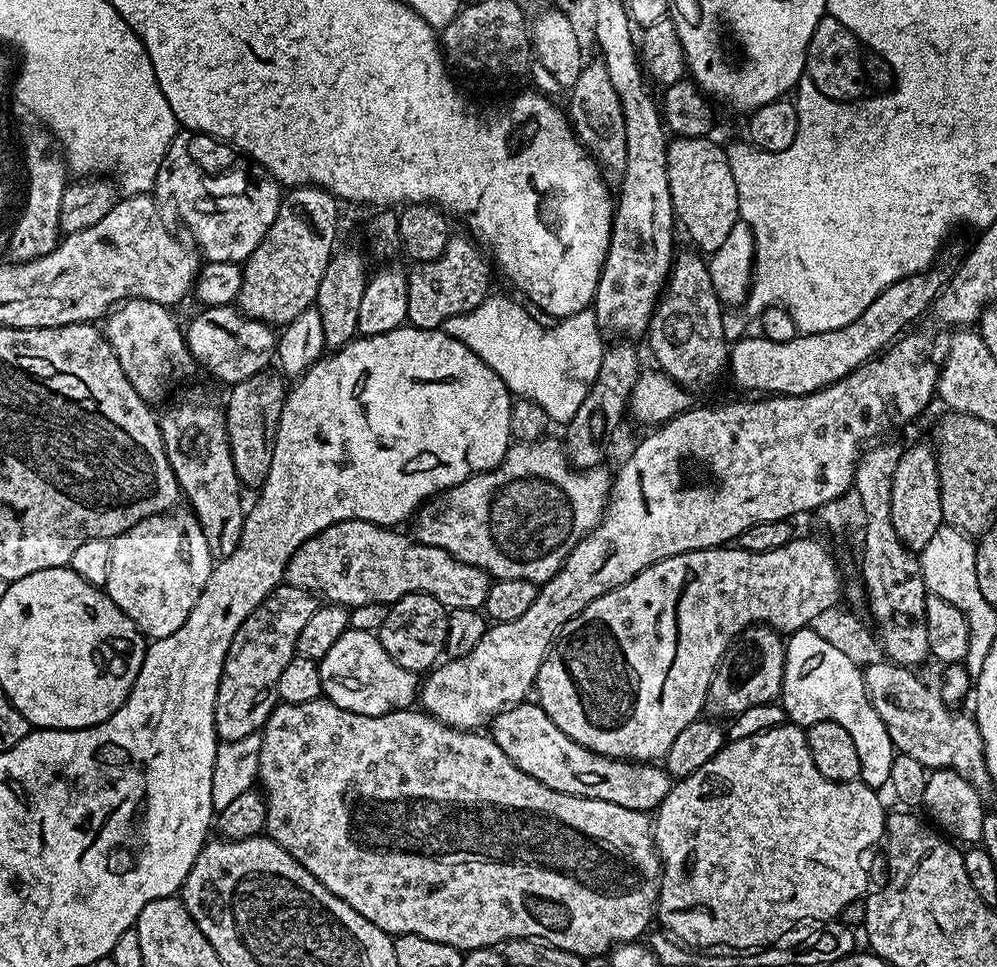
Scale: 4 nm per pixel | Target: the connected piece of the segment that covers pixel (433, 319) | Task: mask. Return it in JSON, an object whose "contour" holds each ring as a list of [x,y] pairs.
{"contour":[[[449,235],[448,245],[437,260],[432,261],[430,264],[416,264],[413,267],[414,270],[411,269],[408,272],[407,323],[411,327],[440,328],[446,322],[446,318],[454,318],[458,314],[474,310],[480,305],[480,301],[489,295],[488,283],[492,280],[492,272],[494,276],[493,265],[487,259],[485,259],[486,261],[480,260],[479,254],[481,255],[481,253],[474,247],[473,241],[467,235],[464,236]]]}

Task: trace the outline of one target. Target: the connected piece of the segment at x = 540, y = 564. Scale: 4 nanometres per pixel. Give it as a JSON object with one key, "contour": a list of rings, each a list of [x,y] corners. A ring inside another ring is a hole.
{"contour":[[[548,439],[513,443],[497,468],[491,468],[488,472],[474,472],[461,484],[455,484],[445,492],[436,493],[433,499],[425,500],[414,516],[414,538],[417,542],[438,546],[454,559],[478,566],[489,577],[498,580],[522,578],[538,586],[545,580],[551,580],[575,550],[577,542],[593,532],[604,516],[614,476],[604,466],[577,470],[569,464],[563,443],[559,439]]]}

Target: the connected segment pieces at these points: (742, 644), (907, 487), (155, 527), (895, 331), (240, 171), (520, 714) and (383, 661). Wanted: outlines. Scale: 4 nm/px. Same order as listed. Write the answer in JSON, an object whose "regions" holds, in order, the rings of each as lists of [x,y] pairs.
{"regions":[[[[753,626],[740,633],[716,668],[704,699],[704,712],[709,717],[736,716],[759,704],[775,701],[780,695],[786,666],[786,640],[781,633],[767,626]]],[[[931,443],[905,447],[894,469],[894,490],[890,490],[890,518],[894,521],[894,530],[898,538],[911,552],[919,553],[929,544],[930,538],[938,534],[945,523],[942,514],[942,494],[936,465],[936,449]]],[[[191,510],[180,511],[146,518],[111,539],[108,597],[152,640],[174,634],[190,618],[190,610],[194,610],[194,602],[212,573],[214,557],[198,518]]],[[[929,271],[919,272],[892,283],[878,298],[870,302],[870,306],[854,322],[838,330],[822,331],[814,335],[801,333],[788,337],[787,340],[772,340],[757,334],[737,343],[735,341],[729,349],[728,374],[731,374],[736,385],[746,390],[758,390],[760,392],[757,393],[760,394],[781,396],[805,396],[806,393],[817,392],[826,385],[840,381],[866,361],[879,355],[907,329],[906,326],[918,319],[927,309],[931,309],[937,298],[938,289],[930,277]]],[[[187,130],[177,131],[170,142],[156,175],[154,192],[161,201],[172,203],[205,261],[235,264],[247,260],[258,242],[266,238],[282,199],[281,185],[259,164],[223,140]]],[[[521,702],[497,712],[490,724],[492,739],[526,775],[542,782],[547,788],[553,788],[555,792],[614,802],[618,806],[626,806],[626,810],[651,813],[660,807],[670,787],[670,777],[663,767],[652,762],[599,756],[562,734],[539,703],[528,703]]],[[[355,628],[343,632],[338,642],[334,642],[318,662],[323,695],[342,710],[350,710],[354,714],[385,716],[387,712],[407,709],[411,705],[408,703],[418,696],[417,673],[398,666],[398,662],[386,654],[375,631],[363,632]]]]}

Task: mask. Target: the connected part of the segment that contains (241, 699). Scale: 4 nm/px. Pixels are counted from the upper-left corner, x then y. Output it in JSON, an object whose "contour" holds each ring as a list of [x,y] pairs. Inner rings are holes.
{"contour":[[[284,582],[238,626],[226,654],[216,699],[216,734],[221,741],[252,738],[263,729],[274,707],[270,693],[296,655],[298,634],[317,607],[317,597],[312,593]]]}

